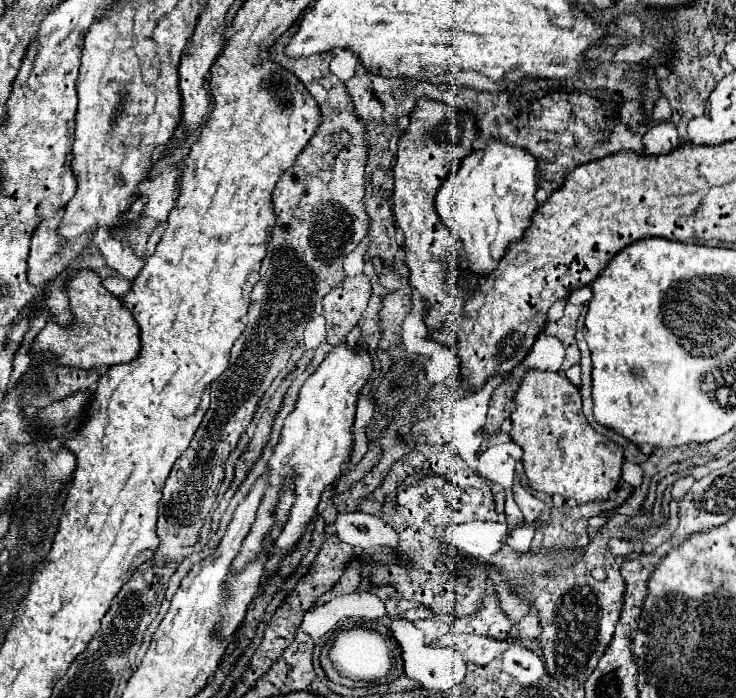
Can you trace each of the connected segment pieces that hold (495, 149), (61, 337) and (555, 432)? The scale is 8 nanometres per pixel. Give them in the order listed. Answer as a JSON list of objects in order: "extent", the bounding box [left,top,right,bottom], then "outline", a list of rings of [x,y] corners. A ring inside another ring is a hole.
[{"extent":[436,138,538,274],"outline":[[[490,138],[484,150],[472,150],[458,170],[452,172],[440,186],[436,194],[436,212],[440,214],[442,222],[456,234],[456,238],[466,248],[466,260],[470,262],[470,270],[476,274],[490,274],[500,258],[504,256],[504,250],[512,240],[518,240],[524,230],[530,226],[530,216],[538,208],[536,200],[536,158],[528,154],[522,146],[508,144],[500,138]]]},{"extent":[28,270,140,370],"outline":[[[76,270],[66,282],[66,296],[70,300],[72,324],[60,326],[52,318],[46,320],[46,326],[30,342],[28,356],[32,364],[48,366],[72,366],[92,370],[96,366],[114,366],[124,364],[136,358],[140,350],[140,328],[134,322],[132,314],[122,306],[122,302],[112,296],[100,282],[100,276],[94,270]]]},{"extent":[512,370,624,504],"outline":[[[528,370],[520,382],[520,388],[514,396],[516,410],[512,412],[512,440],[522,446],[524,456],[524,470],[534,490],[546,494],[560,494],[564,500],[574,500],[576,504],[606,500],[610,492],[618,486],[622,464],[624,464],[624,450],[610,438],[598,434],[586,416],[582,414],[582,394],[580,390],[562,374],[562,372],[548,372],[548,370]]]}]

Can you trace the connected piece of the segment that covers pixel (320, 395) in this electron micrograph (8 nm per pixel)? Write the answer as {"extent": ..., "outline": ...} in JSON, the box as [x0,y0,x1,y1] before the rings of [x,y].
{"extent":[234,342,374,582],"outline":[[[342,342],[336,350],[332,350],[332,354],[328,354],[328,358],[324,358],[324,362],[316,368],[316,372],[302,384],[300,394],[298,394],[298,400],[296,400],[296,406],[294,406],[294,410],[286,416],[284,428],[282,428],[282,432],[280,432],[280,440],[278,440],[278,444],[276,444],[276,448],[274,448],[274,454],[272,454],[272,458],[270,458],[270,462],[268,462],[268,468],[270,468],[270,488],[268,488],[268,492],[264,494],[264,500],[262,500],[262,504],[260,504],[256,524],[252,526],[250,534],[246,536],[246,540],[244,540],[244,544],[242,544],[242,550],[240,550],[240,554],[238,554],[236,562],[234,562],[234,568],[236,568],[236,570],[240,570],[248,560],[254,558],[254,554],[260,552],[260,542],[262,542],[262,538],[266,536],[266,532],[272,528],[272,522],[274,522],[274,520],[272,520],[272,510],[274,510],[274,506],[276,506],[276,502],[278,502],[280,484],[282,484],[282,480],[284,480],[286,476],[292,476],[294,472],[296,472],[296,502],[294,502],[294,506],[292,506],[292,510],[290,510],[288,522],[284,524],[284,528],[282,528],[282,532],[280,532],[280,536],[278,536],[278,540],[276,540],[276,544],[274,544],[274,552],[270,554],[270,558],[268,558],[268,562],[266,562],[266,566],[264,566],[262,582],[264,582],[266,578],[270,578],[270,576],[278,570],[280,558],[282,558],[284,554],[288,554],[288,552],[292,550],[294,542],[302,536],[306,524],[308,524],[308,522],[312,520],[312,516],[316,514],[316,506],[318,506],[318,502],[320,502],[322,490],[326,488],[326,484],[332,484],[332,482],[336,482],[336,480],[340,478],[340,474],[342,474],[342,464],[350,458],[350,452],[352,452],[352,422],[354,422],[354,412],[356,412],[356,400],[358,400],[358,394],[360,394],[362,386],[364,386],[364,384],[368,382],[368,378],[372,376],[372,372],[374,372],[374,370],[372,370],[372,360],[370,360],[370,356],[368,356],[366,346],[356,346],[356,348],[352,348],[352,346],[348,346],[346,342]]]}

